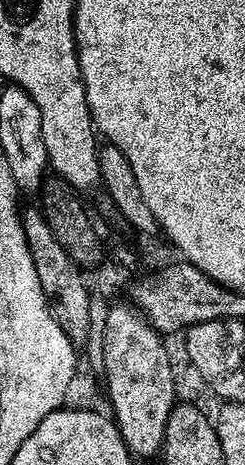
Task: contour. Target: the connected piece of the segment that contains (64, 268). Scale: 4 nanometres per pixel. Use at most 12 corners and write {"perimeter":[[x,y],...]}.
{"perimeter":[[38,208],[22,225],[54,319],[73,344],[90,331],[82,268]]}

